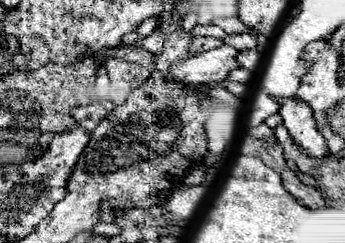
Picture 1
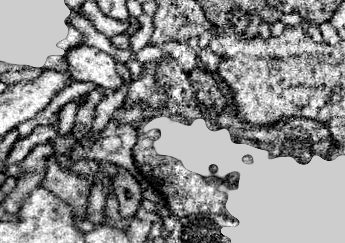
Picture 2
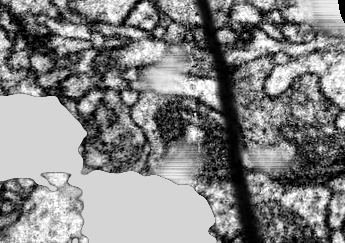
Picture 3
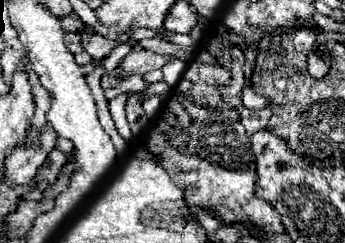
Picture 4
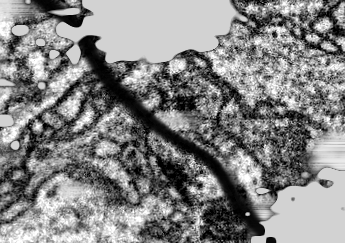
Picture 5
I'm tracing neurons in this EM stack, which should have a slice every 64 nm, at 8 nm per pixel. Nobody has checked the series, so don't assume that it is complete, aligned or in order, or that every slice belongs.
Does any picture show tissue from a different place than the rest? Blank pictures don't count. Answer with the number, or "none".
none

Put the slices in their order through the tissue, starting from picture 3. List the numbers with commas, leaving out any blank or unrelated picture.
3, 4, 1, 5, 2

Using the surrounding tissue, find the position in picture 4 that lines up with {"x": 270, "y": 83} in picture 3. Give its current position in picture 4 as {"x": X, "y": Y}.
{"x": 312, "y": 59}

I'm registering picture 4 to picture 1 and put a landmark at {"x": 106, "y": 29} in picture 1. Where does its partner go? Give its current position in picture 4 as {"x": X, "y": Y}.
{"x": 243, "y": 24}

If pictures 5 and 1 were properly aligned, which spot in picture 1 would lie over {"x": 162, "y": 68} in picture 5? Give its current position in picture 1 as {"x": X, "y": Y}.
{"x": 168, "y": 46}

